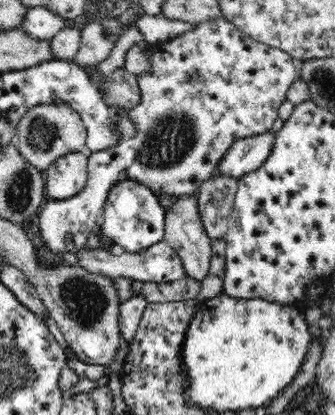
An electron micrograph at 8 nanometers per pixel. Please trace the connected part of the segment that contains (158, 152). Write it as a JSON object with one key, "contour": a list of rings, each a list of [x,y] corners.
{"contour":[[[213,17],[213,19],[205,19],[205,21],[199,21],[199,23],[192,24],[192,29],[178,35],[171,41],[165,43],[159,43],[155,45],[151,59],[151,66],[153,66],[152,72],[148,76],[143,76],[138,79],[139,87],[141,90],[141,101],[137,107],[128,111],[128,116],[134,121],[136,125],[136,133],[134,138],[121,137],[120,142],[112,148],[88,155],[88,180],[85,187],[77,193],[76,196],[70,197],[66,200],[49,200],[46,205],[43,206],[39,214],[39,230],[43,247],[46,247],[52,253],[63,255],[64,253],[74,253],[81,251],[89,239],[89,235],[95,229],[96,223],[99,221],[99,217],[103,211],[104,203],[107,195],[109,195],[109,189],[113,187],[113,183],[130,177],[139,183],[148,187],[152,192],[159,195],[159,193],[166,193],[167,195],[177,195],[179,197],[194,195],[195,191],[199,189],[199,185],[205,180],[209,180],[214,176],[215,169],[217,167],[217,161],[225,155],[225,151],[233,145],[234,141],[261,135],[262,133],[269,132],[271,126],[277,121],[277,114],[281,104],[286,101],[286,95],[289,86],[297,79],[299,79],[299,66],[294,57],[291,57],[288,53],[281,49],[271,47],[270,45],[261,43],[256,39],[253,39],[250,35],[247,35],[244,31],[241,31],[236,25],[233,25],[225,17]]]}

